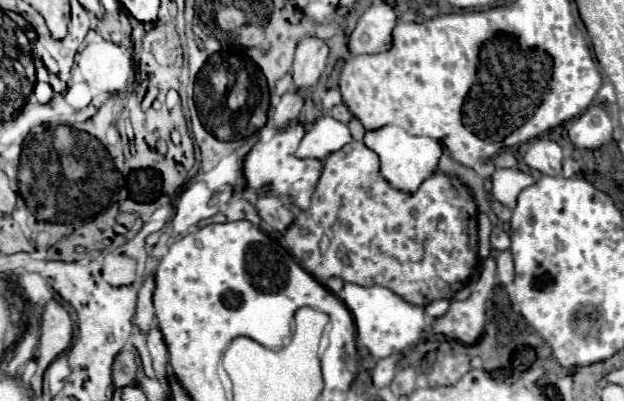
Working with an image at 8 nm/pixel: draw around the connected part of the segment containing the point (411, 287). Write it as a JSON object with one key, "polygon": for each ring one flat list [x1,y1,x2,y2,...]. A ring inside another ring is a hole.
{"polygon":[[352,140,344,148,332,152,324,162,320,180,310,198,310,206,300,210,294,222,286,228,280,244,294,260,318,278,338,276,344,282,354,282,358,286,384,286,404,298,410,304,426,306,440,298,452,298,462,286,468,284,472,268,476,266,478,254,472,244,472,220,476,232,478,206,472,198,466,184,460,178,436,172,420,184,420,188,408,196,408,192,400,192,392,188,380,176,380,162,376,152,372,152,364,142],[320,236,330,236,330,248,324,256,320,256]]}

